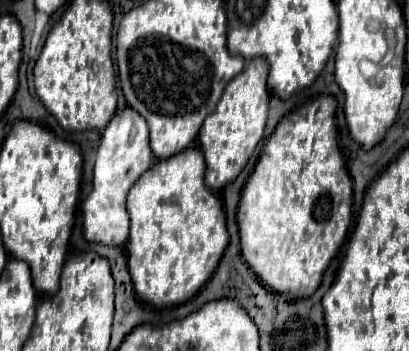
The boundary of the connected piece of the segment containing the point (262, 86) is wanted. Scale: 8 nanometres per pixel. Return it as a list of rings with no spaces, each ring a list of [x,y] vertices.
[[[264,58],[250,60],[246,70],[242,70],[232,82],[228,82],[216,110],[208,114],[208,118],[200,128],[198,142],[206,158],[204,182],[214,194],[218,194],[226,184],[238,178],[238,174],[244,170],[246,162],[250,160],[256,144],[264,134],[268,100],[270,100],[266,78],[268,78],[268,64],[264,62]]]

